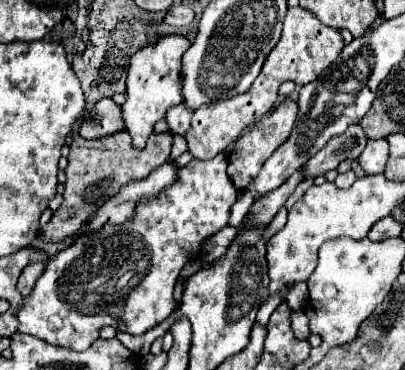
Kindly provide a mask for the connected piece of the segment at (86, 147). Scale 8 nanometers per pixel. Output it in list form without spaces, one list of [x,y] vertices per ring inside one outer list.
[[[123,130],[121,134],[111,134],[105,138],[85,140],[81,136],[75,136],[71,142],[71,154],[67,156],[69,164],[65,168],[65,190],[63,190],[63,204],[59,210],[53,212],[53,218],[39,228],[39,236],[47,242],[61,242],[81,230],[81,226],[87,222],[91,214],[95,214],[97,208],[101,208],[111,196],[115,196],[125,184],[133,180],[141,180],[149,176],[149,172],[161,164],[167,162],[171,152],[173,136],[169,132],[165,134],[151,134],[147,146],[143,150],[137,150],[129,138],[129,132]]]

